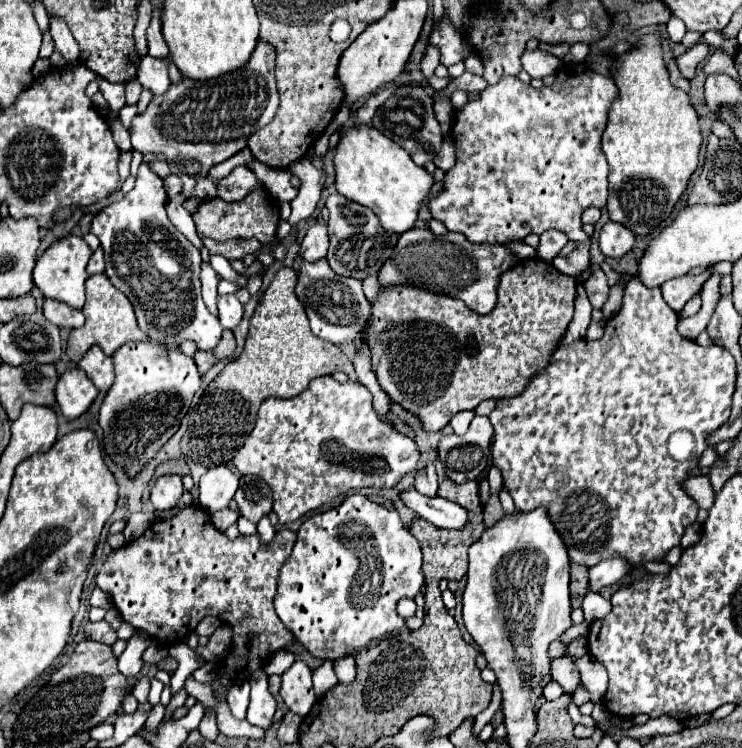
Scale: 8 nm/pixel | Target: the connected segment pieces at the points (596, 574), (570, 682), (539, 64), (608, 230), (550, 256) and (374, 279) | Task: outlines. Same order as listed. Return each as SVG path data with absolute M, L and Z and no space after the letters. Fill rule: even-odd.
M612 556L590 568L590 590L598 592L604 586L620 582L630 570L630 564L622 556Z
M560 656L552 660L552 678L568 692L572 694L580 686L580 672L574 664L572 656Z
M540 48L536 50L524 50L522 54L522 68L532 76L532 78L544 78L548 74L556 74L556 70L560 68L562 60L558 60L556 56L542 52Z
M606 222L600 230L600 250L604 256L622 258L634 244L634 232L618 222Z
M546 230L540 236L540 244L536 248L536 254L538 254L538 258L542 258L546 262L552 262L558 256L558 252L566 246L566 242L568 242L568 238L566 238L564 232L560 232L560 230Z
M378 272L366 277L362 281L363 292L366 298L370 302L374 302L376 296L378 295L379 284L378 284Z

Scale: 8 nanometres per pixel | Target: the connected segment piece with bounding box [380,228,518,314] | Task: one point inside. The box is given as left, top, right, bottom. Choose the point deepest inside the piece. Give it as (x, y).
(448, 264)

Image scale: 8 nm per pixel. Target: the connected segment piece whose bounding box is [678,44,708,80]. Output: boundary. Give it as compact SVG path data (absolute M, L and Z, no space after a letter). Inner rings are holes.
M694 44L686 54L678 56L678 68L680 68L680 72L682 72L684 78L692 80L692 78L696 76L696 66L698 66L698 62L700 62L702 58L706 58L706 56L704 56L704 50L708 50L704 44Z

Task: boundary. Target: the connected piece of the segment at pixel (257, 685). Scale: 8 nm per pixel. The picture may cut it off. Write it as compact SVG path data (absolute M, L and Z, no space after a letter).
M264 670L256 672L256 676L250 676L250 704L248 704L248 716L246 720L252 726L258 726L262 730L270 728L274 722L274 712L276 712L276 700L268 690L268 676Z

